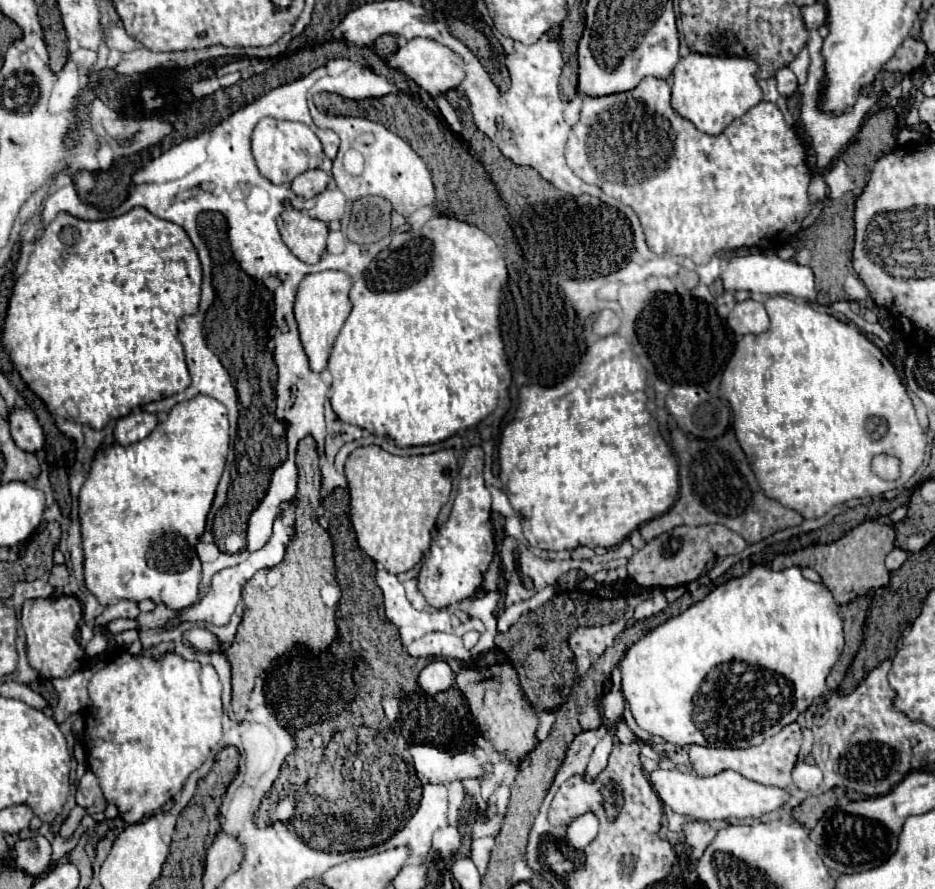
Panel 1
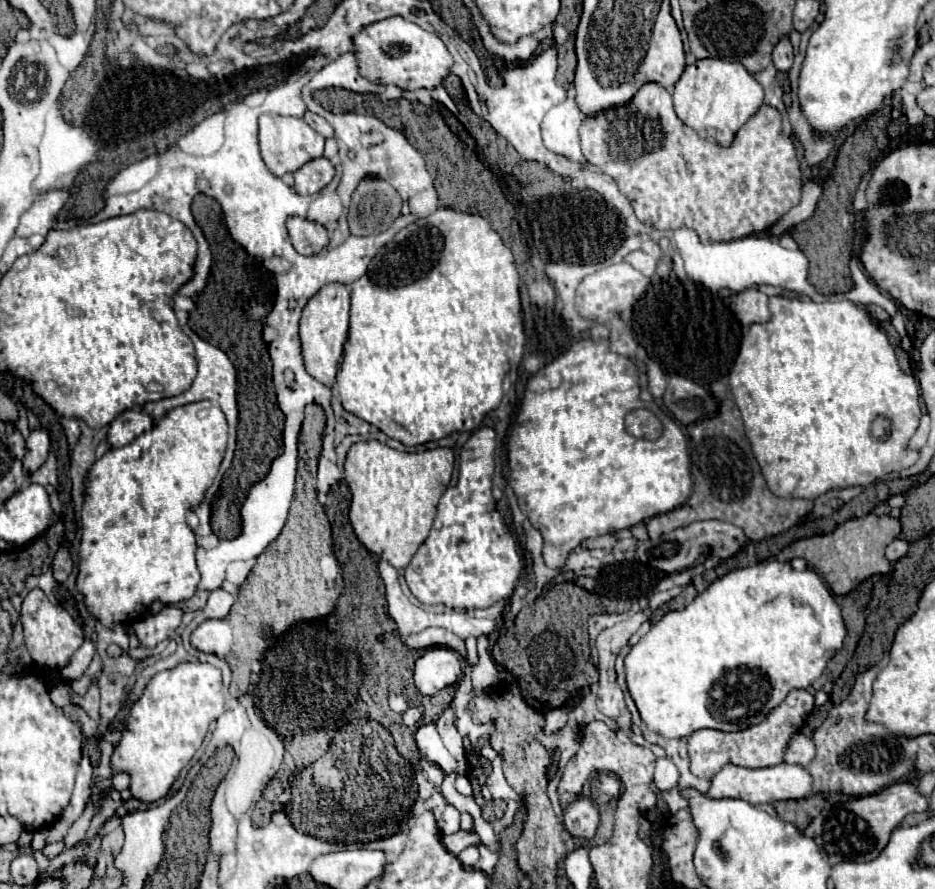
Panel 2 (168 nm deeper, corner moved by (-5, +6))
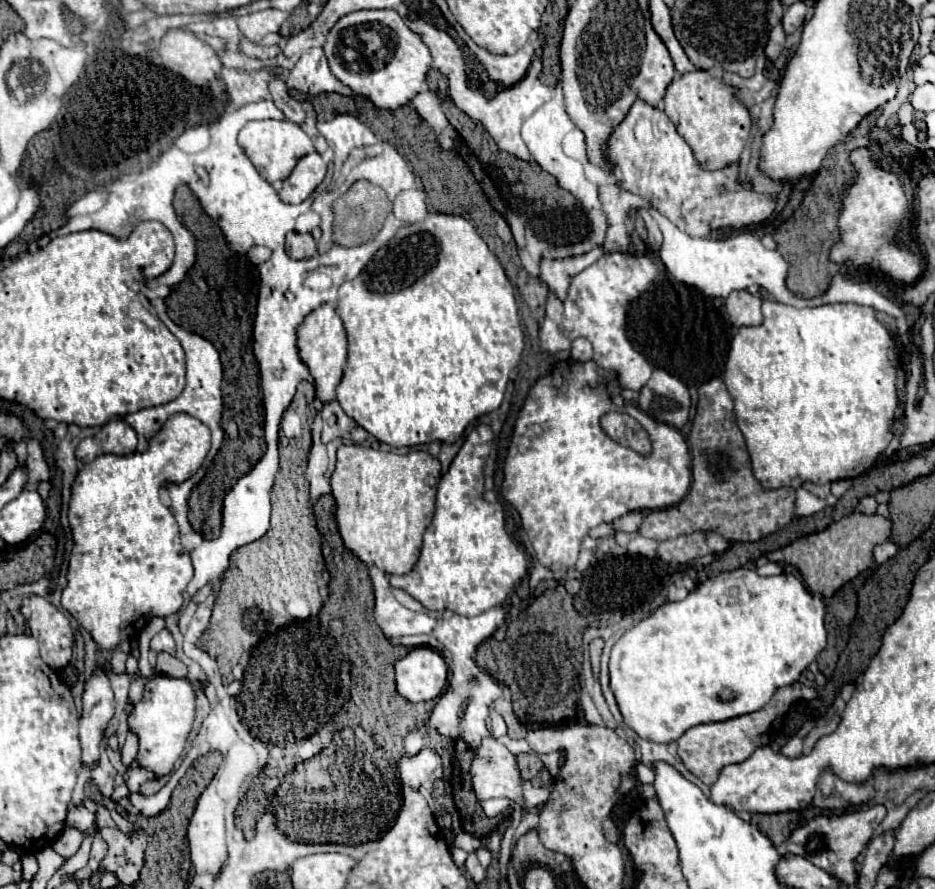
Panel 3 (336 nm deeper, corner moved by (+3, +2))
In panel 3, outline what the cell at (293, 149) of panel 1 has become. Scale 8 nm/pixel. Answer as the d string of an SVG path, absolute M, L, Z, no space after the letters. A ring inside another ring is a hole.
M273 119L249 121L239 133L239 145L245 151L245 155L249 157L249 161L255 165L259 175L263 179L267 179L273 189L275 189L273 184L279 184L285 180L285 177L293 171L293 167L297 165L297 161L303 155L307 155L315 149L311 137L297 123L293 123L289 119L283 119L283 121L273 121Z

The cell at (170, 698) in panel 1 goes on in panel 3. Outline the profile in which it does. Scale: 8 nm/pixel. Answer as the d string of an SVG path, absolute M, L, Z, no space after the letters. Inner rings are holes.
M155 675L147 681L143 699L133 707L129 715L129 727L139 735L139 763L163 777L173 771L175 761L185 749L185 739L195 719L195 687L187 679L175 679L167 675Z

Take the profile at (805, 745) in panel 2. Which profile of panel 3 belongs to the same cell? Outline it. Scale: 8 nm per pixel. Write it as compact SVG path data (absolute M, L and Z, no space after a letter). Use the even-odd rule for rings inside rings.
M793 735L793 737L781 747L781 751L783 751L787 757L799 757L799 755L801 755L801 739Z

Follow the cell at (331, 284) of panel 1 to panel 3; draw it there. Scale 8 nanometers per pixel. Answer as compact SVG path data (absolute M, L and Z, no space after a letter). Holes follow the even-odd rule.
M321 305L299 327L299 351L301 359L307 363L315 379L315 395L321 403L335 399L335 389L343 377L343 367L347 363L347 335L345 327L331 305Z

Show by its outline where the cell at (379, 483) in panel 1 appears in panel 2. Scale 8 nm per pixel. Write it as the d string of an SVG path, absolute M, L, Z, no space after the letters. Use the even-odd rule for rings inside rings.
M379 441L353 443L345 461L345 479L353 495L349 521L359 541L371 553L389 561L395 569L405 569L413 559L413 555L417 553L419 545L423 545L423 541L429 535L439 497L449 487L453 467L455 467L455 455L449 447L437 447L423 453L405 453L405 451L391 449Z

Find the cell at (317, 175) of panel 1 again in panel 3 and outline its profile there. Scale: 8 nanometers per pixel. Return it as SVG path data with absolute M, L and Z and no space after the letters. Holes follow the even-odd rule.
M317 151L305 155L293 173L283 181L283 187L279 191L279 197L283 203L301 203L305 201L313 189L323 181L327 171L327 165L323 163L321 155Z

